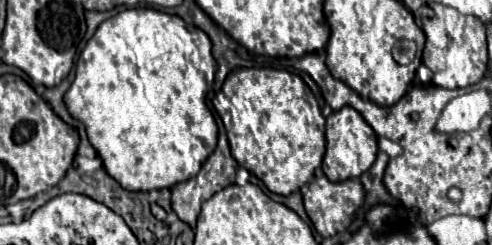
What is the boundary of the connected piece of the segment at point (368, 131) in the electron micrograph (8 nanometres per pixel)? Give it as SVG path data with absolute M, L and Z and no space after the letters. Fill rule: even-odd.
M344 106L340 112L332 112L326 118L326 154L322 160L322 170L330 182L342 182L348 178L358 178L364 174L376 160L378 138L368 122L350 106Z

